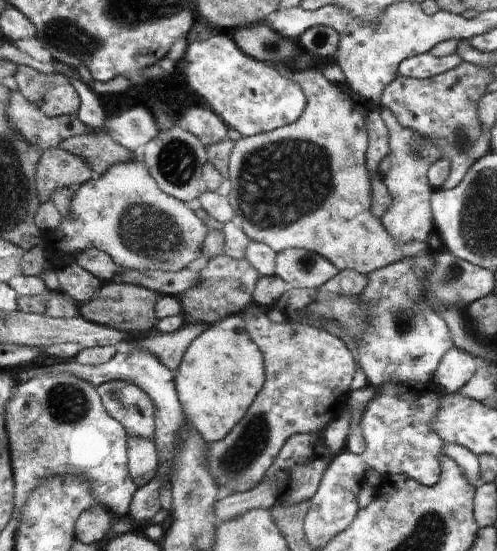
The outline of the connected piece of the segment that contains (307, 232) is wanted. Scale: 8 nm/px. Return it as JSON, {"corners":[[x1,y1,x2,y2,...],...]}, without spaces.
{"corners":[[314,68,284,70,284,75,286,77,291,77,307,97,307,108,305,108,304,114,293,124,288,124,272,131,265,131,259,135,242,137,235,143,230,157,228,158,228,174,231,184,237,184,237,192,233,192,233,204,237,204,237,210,235,212,240,214,241,220,243,220,243,228,247,236,257,243,270,246,276,253,280,253,285,249,310,250,326,258,338,271,351,268,351,270,357,270,357,272,365,274,387,267,390,264,396,263,398,260,411,255,417,255,429,249,426,243,401,245,400,241,393,237,388,232,388,229,384,227,384,223,380,217,376,217,372,213,372,179,371,172,369,172,369,168,367,167,367,150,369,143,367,129,368,114,362,105,365,98,345,84,333,84,324,73,320,73]]}

